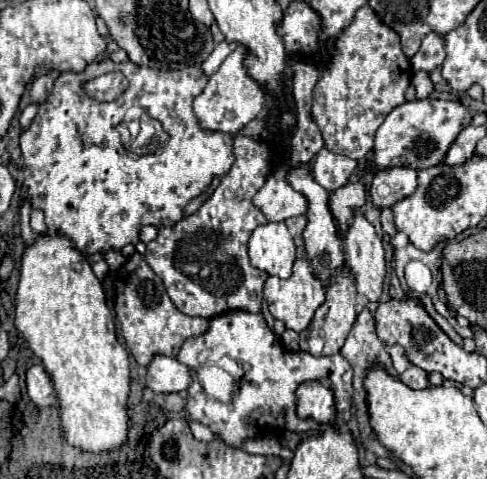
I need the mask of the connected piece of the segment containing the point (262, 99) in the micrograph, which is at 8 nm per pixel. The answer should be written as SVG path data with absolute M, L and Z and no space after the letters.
M237 47L221 63L219 71L209 77L207 87L195 97L193 113L203 129L235 135L237 131L241 131L249 121L253 121L263 111L263 105L267 103L265 89L261 89L261 85L257 85L257 81L247 77L245 67L243 67L243 57L245 57L245 47Z

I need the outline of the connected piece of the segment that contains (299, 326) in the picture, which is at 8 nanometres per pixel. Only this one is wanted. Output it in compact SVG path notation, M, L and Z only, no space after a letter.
M297 259L293 266L292 276L289 279L269 277L265 281L265 299L269 303L269 311L275 319L281 319L287 329L301 333L313 319L317 307L325 301L325 287L321 281L315 279L313 269L307 259Z

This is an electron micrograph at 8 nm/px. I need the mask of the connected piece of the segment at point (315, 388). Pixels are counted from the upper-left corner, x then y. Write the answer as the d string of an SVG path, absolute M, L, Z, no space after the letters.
M303 383L297 389L297 413L299 417L313 417L319 423L333 421L333 393L321 383Z

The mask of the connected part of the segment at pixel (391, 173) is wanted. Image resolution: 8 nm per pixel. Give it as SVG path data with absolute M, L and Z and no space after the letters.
M393 167L389 171L375 173L369 189L369 199L375 207L385 209L413 195L415 187L417 187L417 171L409 167Z

